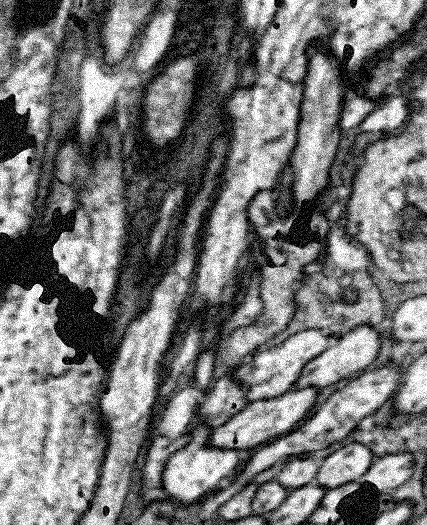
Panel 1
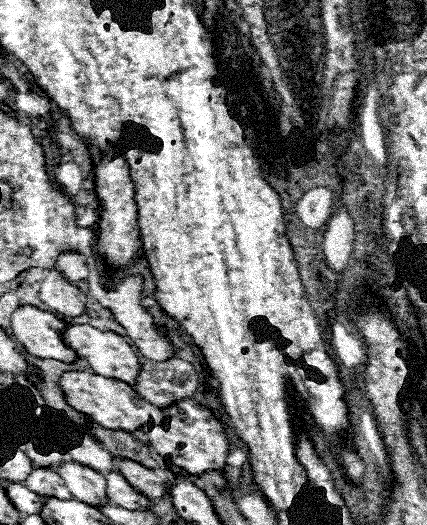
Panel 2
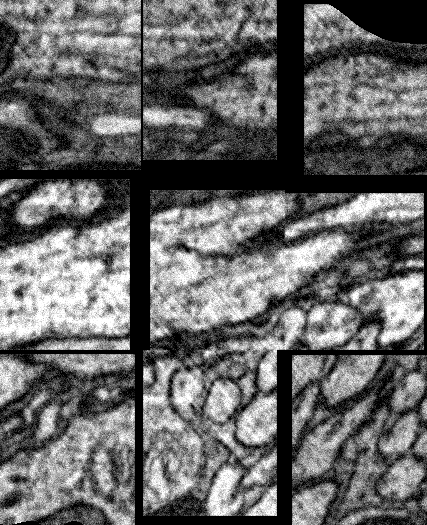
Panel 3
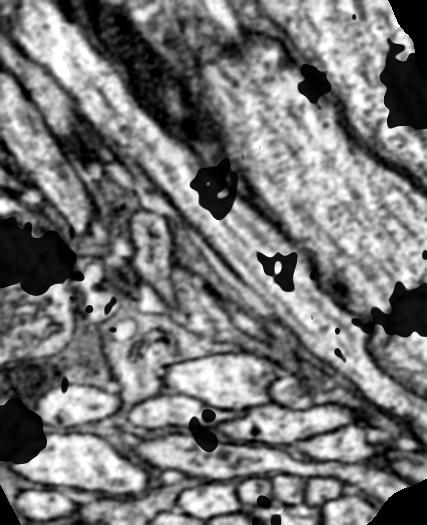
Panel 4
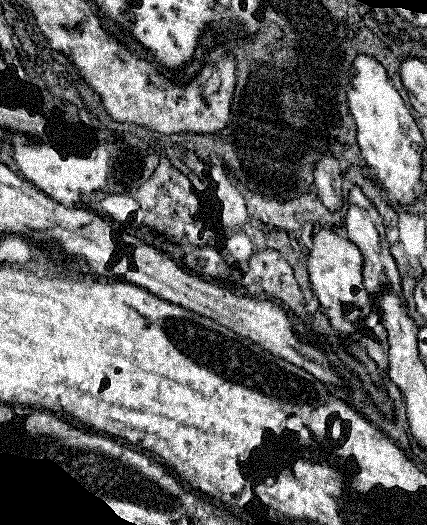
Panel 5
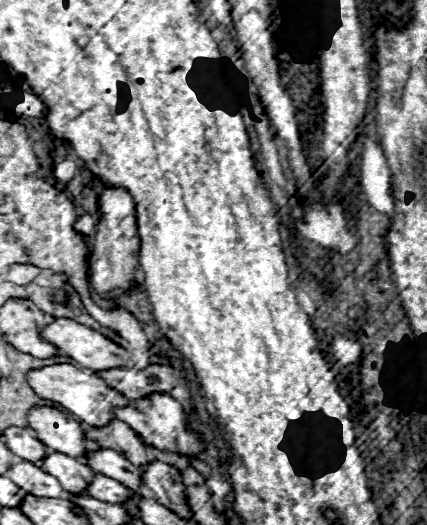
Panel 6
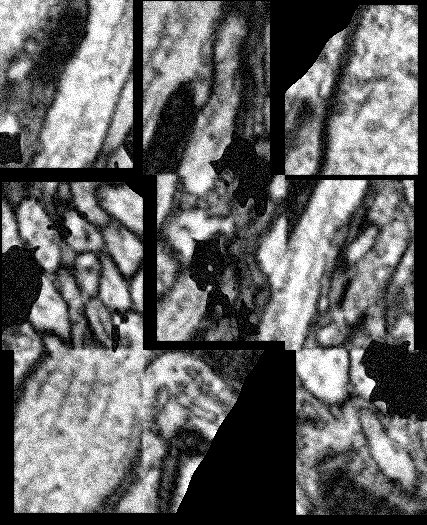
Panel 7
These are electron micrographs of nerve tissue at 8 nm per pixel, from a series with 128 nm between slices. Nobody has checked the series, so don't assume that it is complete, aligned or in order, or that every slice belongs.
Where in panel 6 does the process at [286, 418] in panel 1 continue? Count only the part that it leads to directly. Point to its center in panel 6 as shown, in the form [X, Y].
[88, 397]

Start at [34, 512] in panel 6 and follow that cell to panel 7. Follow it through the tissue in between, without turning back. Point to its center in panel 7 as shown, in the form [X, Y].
[138, 213]

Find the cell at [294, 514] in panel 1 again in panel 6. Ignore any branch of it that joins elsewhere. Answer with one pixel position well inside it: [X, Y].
[75, 477]

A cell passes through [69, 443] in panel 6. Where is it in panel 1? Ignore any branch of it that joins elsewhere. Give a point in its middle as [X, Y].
[295, 474]

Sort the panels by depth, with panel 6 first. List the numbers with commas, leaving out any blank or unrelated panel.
6, 2, 3, 1, 4, 7, 5

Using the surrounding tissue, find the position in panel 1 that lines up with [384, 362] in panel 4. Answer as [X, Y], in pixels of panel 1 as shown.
[106, 429]

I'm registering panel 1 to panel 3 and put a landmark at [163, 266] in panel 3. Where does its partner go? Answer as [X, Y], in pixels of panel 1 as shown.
[208, 204]

